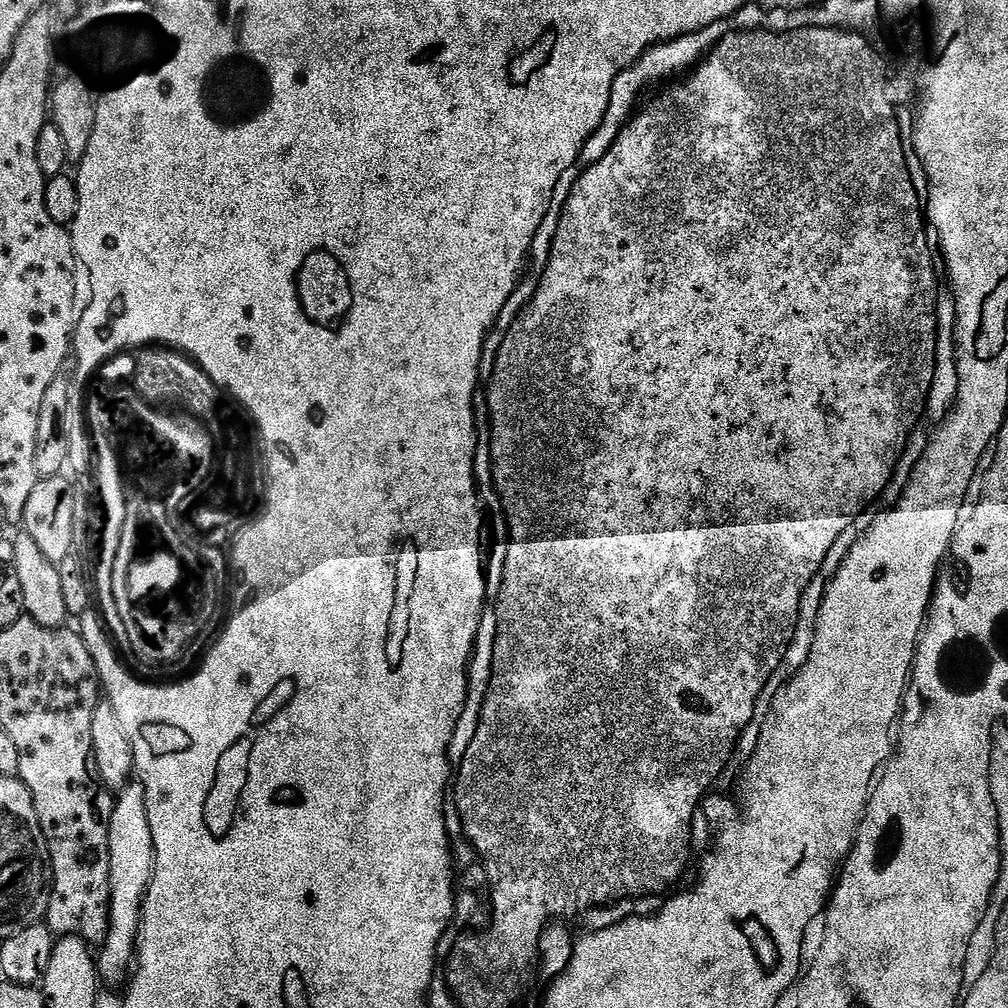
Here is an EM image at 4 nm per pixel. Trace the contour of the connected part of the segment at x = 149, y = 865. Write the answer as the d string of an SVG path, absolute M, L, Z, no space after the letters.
M139 782L127 784L122 789L122 791L118 793L118 795L115 797L115 800L116 805L111 805L110 815L108 818L108 845L110 846L110 882L112 883L112 889L110 890L110 914L108 915L108 933L106 934L104 943L98 952L98 971L100 973L101 981L103 981L105 985L120 983L122 983L121 985L123 985L125 981L129 979L130 971L128 972L128 967L130 969L133 967L138 951L140 922L144 914L144 896L146 893L148 893L148 883L150 883L152 880L152 869L156 867L156 851L154 850L154 838L150 834L150 822L148 821L148 815L146 814L146 794L144 793L143 784Z

